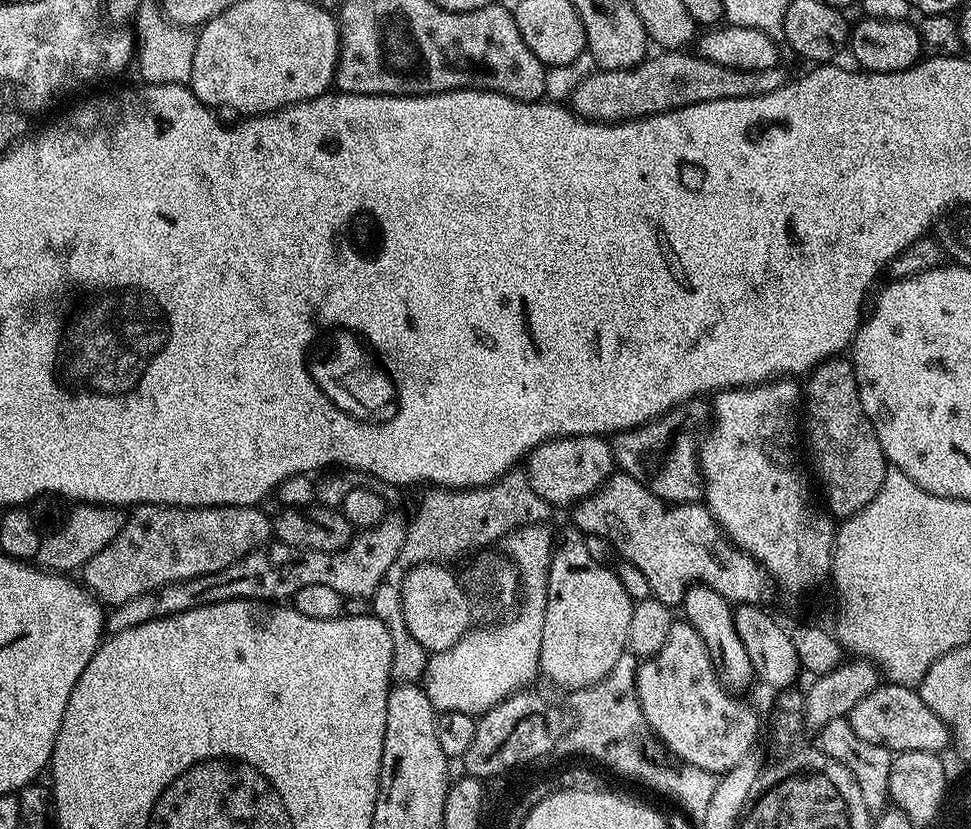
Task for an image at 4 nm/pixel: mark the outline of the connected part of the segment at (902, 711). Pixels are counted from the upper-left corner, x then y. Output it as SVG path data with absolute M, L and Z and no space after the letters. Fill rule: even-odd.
M881 683L854 710L847 714L850 730L862 738L862 742L870 742L874 746L882 746L889 752L934 752L943 753L944 747L949 747L950 733L946 722L922 702L919 691L906 684Z

